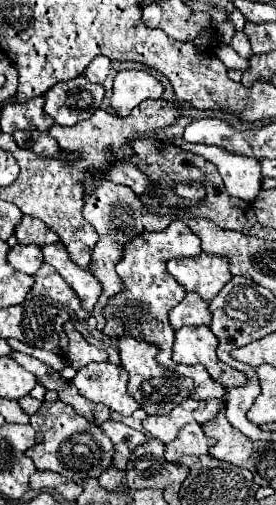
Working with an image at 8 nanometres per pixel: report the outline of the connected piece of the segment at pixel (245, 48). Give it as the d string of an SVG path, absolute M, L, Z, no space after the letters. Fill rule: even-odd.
M237 31L235 37L231 39L231 47L239 53L239 55L245 55L245 57L253 57L253 51L251 51L251 43L247 39L247 35L243 31Z

